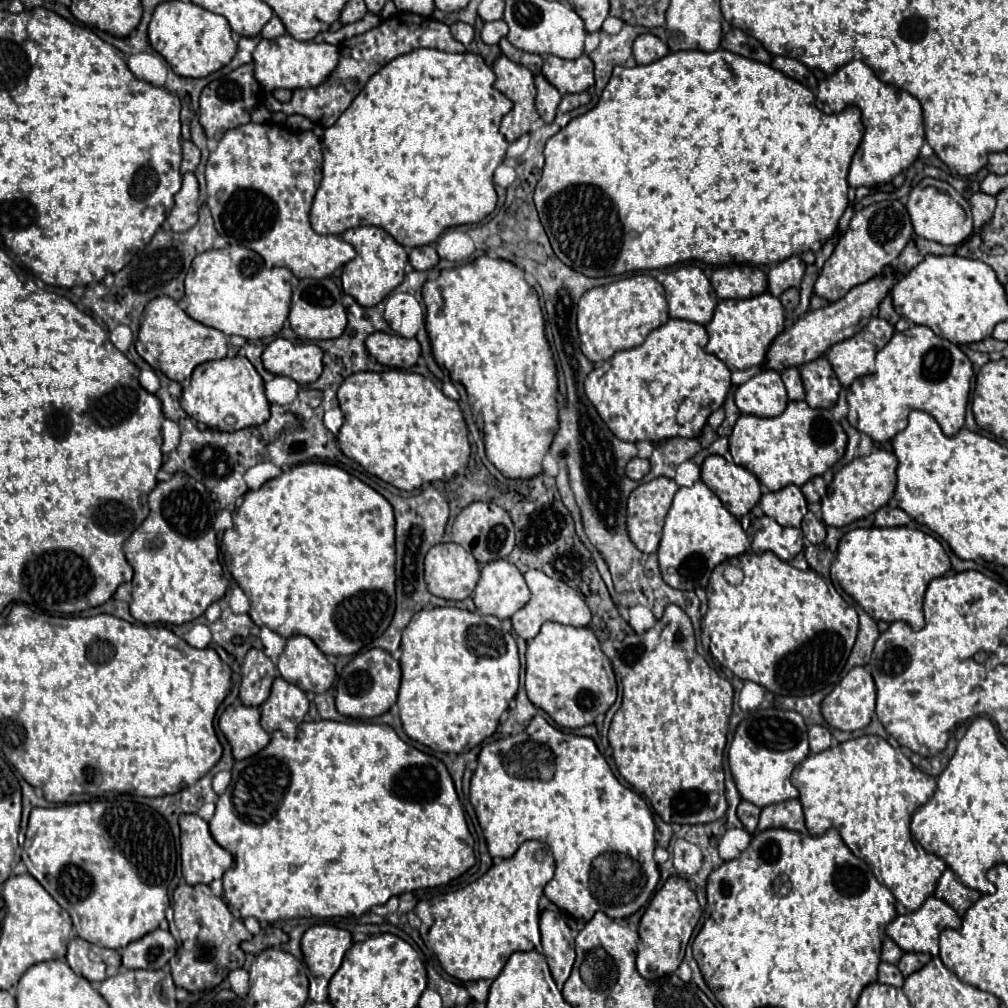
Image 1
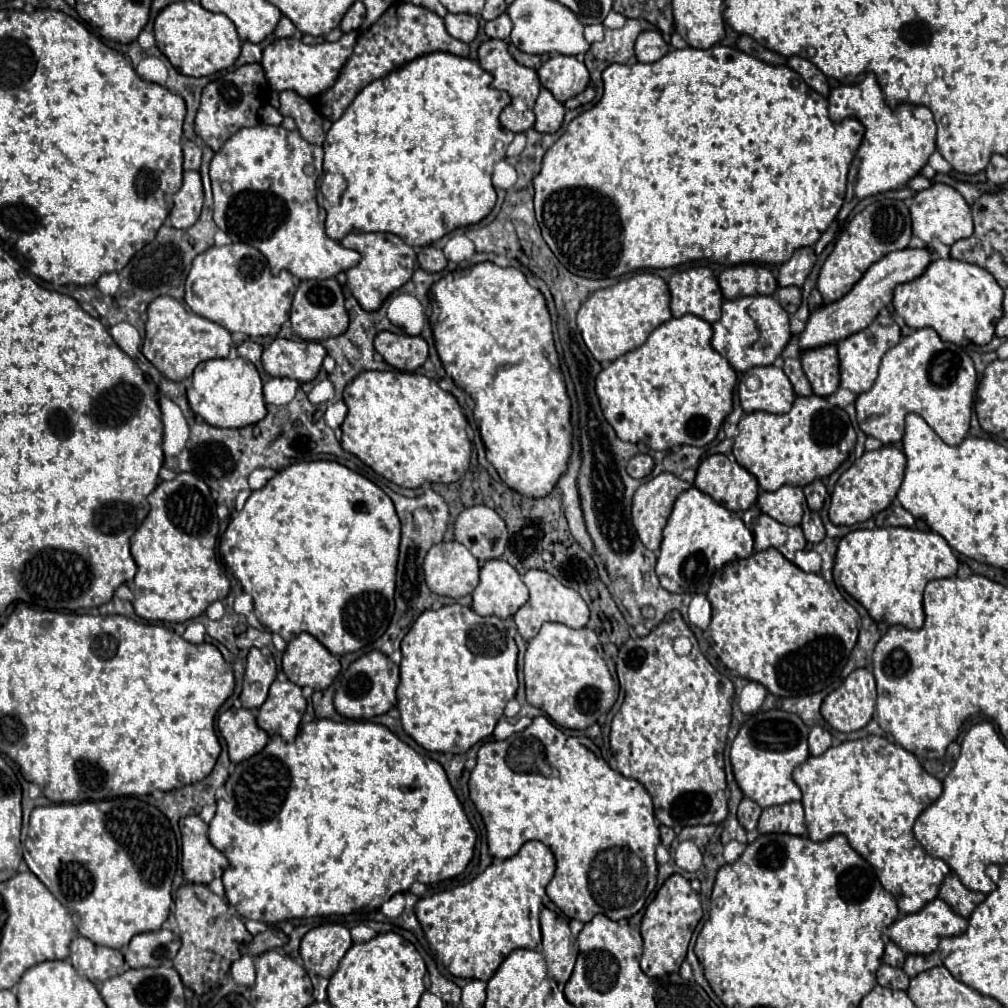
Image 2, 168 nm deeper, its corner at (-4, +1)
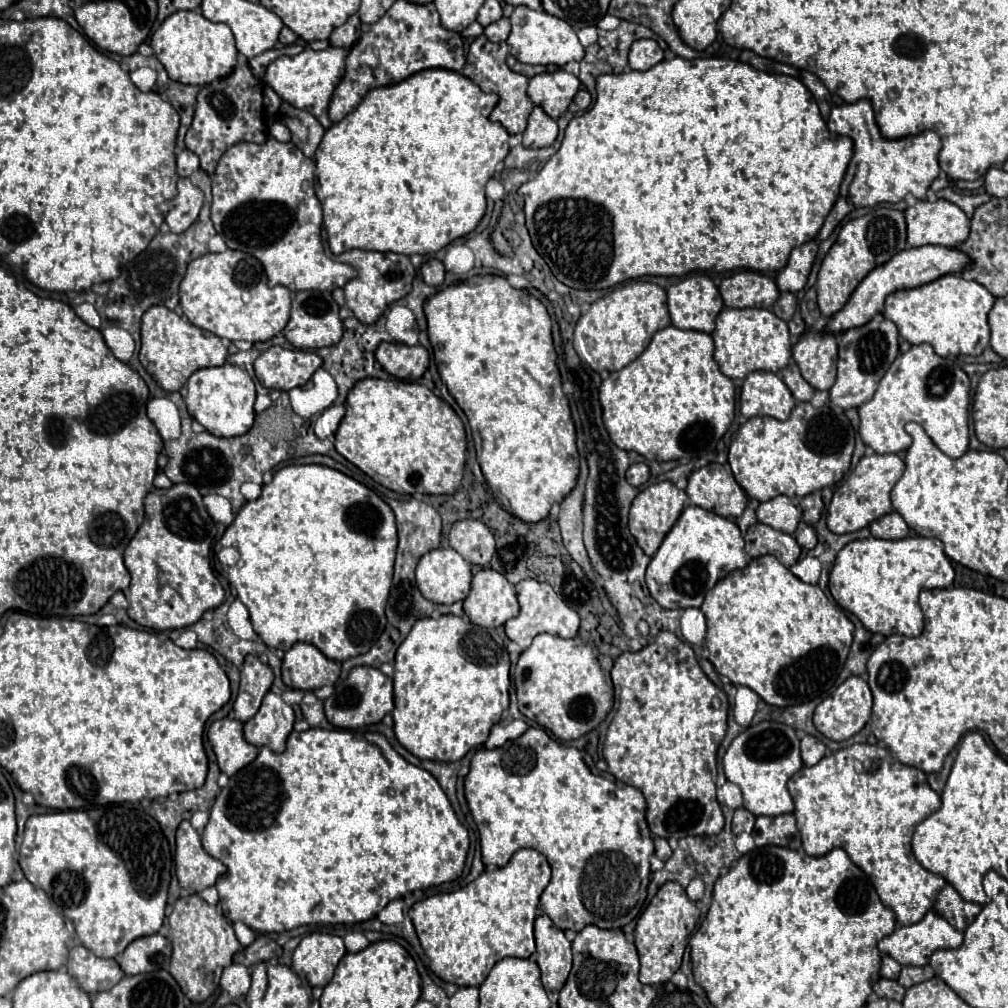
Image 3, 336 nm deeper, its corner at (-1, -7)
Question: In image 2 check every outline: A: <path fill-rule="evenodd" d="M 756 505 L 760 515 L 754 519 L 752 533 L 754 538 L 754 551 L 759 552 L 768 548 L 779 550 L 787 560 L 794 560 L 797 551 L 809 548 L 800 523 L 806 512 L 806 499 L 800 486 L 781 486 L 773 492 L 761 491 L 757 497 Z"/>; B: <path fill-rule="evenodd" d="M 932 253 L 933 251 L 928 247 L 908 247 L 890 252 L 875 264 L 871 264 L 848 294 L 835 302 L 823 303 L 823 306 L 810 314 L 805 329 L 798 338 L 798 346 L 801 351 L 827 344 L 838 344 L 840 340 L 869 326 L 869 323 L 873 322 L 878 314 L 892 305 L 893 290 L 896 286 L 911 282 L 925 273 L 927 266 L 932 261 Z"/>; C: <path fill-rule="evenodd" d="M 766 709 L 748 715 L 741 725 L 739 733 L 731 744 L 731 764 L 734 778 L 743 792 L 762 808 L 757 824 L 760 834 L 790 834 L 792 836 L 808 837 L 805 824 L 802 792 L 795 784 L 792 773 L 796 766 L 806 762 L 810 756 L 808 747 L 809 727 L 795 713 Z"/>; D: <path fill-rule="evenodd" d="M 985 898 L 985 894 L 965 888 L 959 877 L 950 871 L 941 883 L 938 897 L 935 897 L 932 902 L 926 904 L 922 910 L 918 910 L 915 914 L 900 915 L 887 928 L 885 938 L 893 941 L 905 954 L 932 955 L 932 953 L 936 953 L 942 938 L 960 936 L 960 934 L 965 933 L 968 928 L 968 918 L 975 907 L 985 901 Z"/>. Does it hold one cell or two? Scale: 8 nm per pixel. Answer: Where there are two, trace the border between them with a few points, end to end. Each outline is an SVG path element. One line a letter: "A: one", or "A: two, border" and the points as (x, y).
A: two, border (761, 513), (767, 513), (785, 525), (799, 526)
B: one
C: two, border (800, 801), (787, 801), (777, 805), (769, 805), (762, 809)
D: two, border (937, 897), (942, 899), (956, 913), (967, 919)

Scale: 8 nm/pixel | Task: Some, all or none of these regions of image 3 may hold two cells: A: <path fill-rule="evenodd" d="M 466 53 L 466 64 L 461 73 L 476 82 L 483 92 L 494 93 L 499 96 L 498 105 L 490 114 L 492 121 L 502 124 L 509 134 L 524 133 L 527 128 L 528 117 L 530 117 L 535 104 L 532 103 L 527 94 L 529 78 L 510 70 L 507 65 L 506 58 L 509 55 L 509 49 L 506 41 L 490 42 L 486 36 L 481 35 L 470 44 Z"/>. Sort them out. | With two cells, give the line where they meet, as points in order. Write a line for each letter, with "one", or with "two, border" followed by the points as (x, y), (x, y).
A: one

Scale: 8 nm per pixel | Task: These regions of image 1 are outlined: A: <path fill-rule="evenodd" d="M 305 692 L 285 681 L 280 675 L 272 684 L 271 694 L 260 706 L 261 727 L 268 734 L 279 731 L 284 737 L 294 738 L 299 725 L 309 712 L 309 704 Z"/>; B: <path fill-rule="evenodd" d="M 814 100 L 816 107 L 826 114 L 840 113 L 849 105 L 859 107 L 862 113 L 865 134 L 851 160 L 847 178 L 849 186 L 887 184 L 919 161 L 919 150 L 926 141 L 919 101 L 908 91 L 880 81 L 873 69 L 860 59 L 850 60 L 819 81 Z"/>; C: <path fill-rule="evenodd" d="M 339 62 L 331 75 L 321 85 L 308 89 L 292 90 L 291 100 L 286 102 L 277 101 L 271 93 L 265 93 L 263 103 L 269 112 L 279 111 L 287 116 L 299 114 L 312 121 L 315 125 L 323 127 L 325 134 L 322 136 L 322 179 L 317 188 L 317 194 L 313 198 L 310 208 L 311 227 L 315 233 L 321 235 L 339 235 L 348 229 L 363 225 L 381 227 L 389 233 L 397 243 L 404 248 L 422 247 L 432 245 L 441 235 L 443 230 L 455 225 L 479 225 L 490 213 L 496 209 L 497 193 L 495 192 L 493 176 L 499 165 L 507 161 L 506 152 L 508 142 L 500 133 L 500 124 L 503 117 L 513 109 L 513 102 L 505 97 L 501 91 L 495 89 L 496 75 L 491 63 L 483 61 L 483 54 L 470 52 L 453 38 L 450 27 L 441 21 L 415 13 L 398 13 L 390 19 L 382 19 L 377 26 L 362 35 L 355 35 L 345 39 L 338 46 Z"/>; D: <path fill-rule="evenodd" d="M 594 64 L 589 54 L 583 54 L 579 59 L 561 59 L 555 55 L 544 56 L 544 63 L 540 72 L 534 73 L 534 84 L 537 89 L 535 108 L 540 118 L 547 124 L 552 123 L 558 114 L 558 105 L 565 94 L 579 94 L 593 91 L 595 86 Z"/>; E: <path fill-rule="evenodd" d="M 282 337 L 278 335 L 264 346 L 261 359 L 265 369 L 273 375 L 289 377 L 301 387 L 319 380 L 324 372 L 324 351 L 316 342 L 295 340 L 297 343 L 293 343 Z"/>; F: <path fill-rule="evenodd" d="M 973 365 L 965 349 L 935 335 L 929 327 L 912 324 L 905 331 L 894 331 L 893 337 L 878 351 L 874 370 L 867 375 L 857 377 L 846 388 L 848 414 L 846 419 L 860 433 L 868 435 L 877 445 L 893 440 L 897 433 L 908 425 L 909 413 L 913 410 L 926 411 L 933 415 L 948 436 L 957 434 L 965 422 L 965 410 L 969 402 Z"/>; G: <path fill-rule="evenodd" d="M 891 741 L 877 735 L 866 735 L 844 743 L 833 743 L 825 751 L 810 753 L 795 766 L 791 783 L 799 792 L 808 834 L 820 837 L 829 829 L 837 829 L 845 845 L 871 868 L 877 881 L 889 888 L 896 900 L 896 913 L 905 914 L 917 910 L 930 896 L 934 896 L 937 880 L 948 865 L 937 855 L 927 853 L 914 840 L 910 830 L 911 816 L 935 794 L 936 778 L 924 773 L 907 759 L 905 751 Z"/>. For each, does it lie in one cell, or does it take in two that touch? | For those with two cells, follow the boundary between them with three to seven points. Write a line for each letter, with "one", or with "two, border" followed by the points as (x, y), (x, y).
A: one
B: one
C: two, border (467, 51), (419, 47), (396, 56), (365, 83), (334, 123), (324, 129)
D: two, border (541, 71), (552, 84), (561, 96)
E: one
F: one
G: one

